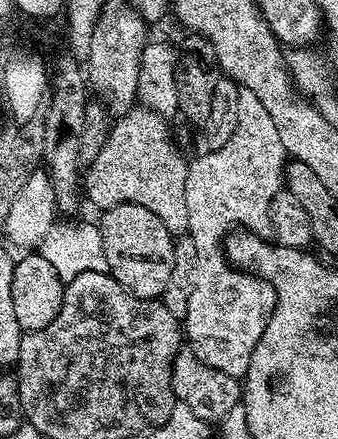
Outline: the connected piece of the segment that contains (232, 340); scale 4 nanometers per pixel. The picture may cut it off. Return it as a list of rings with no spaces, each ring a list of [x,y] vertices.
[[[240,88],[240,100],[237,101],[236,107],[239,109],[240,115],[236,123],[236,131],[232,131],[232,139],[228,139],[228,143],[224,143],[224,147],[203,152],[203,157],[196,158],[194,162],[191,160],[186,171],[186,194],[188,195],[188,215],[190,216],[190,231],[188,235],[196,243],[196,263],[194,264],[194,282],[188,295],[188,311],[184,318],[184,337],[188,342],[189,348],[193,349],[194,353],[205,365],[212,367],[216,371],[224,371],[224,375],[232,375],[242,379],[245,378],[248,367],[252,363],[252,351],[256,351],[256,343],[260,343],[260,335],[264,335],[266,321],[274,313],[274,308],[278,302],[278,290],[273,280],[235,268],[226,258],[223,249],[224,238],[235,227],[251,231],[266,231],[270,229],[270,204],[275,195],[284,188],[284,174],[288,154],[284,143],[280,143],[280,131],[276,131],[276,123],[272,123],[272,115],[268,115],[268,110],[264,107],[264,103],[260,103],[260,99],[256,99],[256,95],[252,95],[252,91]]]

